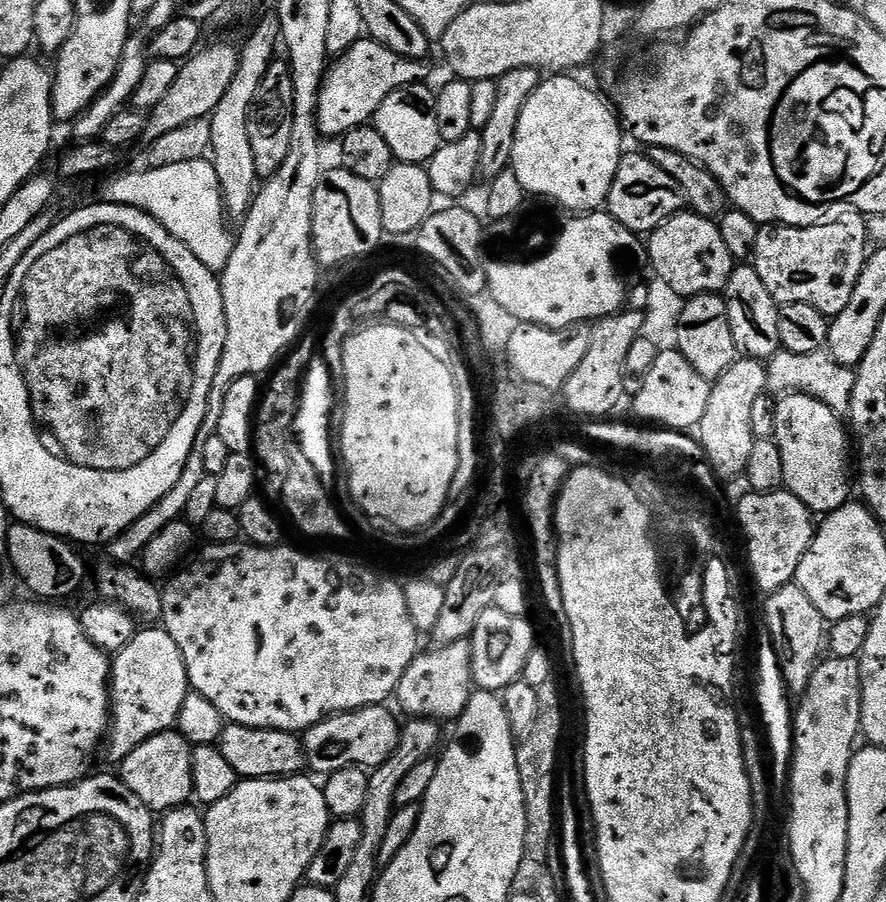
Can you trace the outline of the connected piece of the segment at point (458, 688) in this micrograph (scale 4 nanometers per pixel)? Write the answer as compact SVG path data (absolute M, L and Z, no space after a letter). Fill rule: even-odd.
M459 640L433 649L433 652L421 651L413 658L406 674L402 674L402 682L394 693L395 699L400 699L400 708L409 712L409 717L437 722L459 721L474 691L471 643Z

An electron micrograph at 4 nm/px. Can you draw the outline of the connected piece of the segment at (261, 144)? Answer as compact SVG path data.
M283 59L272 61L270 70L266 70L266 78L262 78L259 94L250 106L250 150L254 150L254 166L257 177L266 181L286 162L286 154L290 154L290 134L294 130L294 86L292 71Z

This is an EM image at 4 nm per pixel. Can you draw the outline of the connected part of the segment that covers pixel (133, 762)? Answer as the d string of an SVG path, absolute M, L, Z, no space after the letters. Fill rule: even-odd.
M169 730L152 736L142 746L138 746L119 765L119 775L124 785L152 809L153 813L163 814L171 809L187 805L193 799L192 754L194 748L179 731Z

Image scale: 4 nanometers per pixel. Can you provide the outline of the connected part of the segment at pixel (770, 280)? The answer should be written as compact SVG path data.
M849 211L841 216L844 216L841 220L832 218L823 224L801 228L785 224L766 224L758 228L750 263L758 270L758 278L762 278L777 304L814 306L814 310L829 318L846 310L858 274L862 274L870 237L868 220L861 213Z

